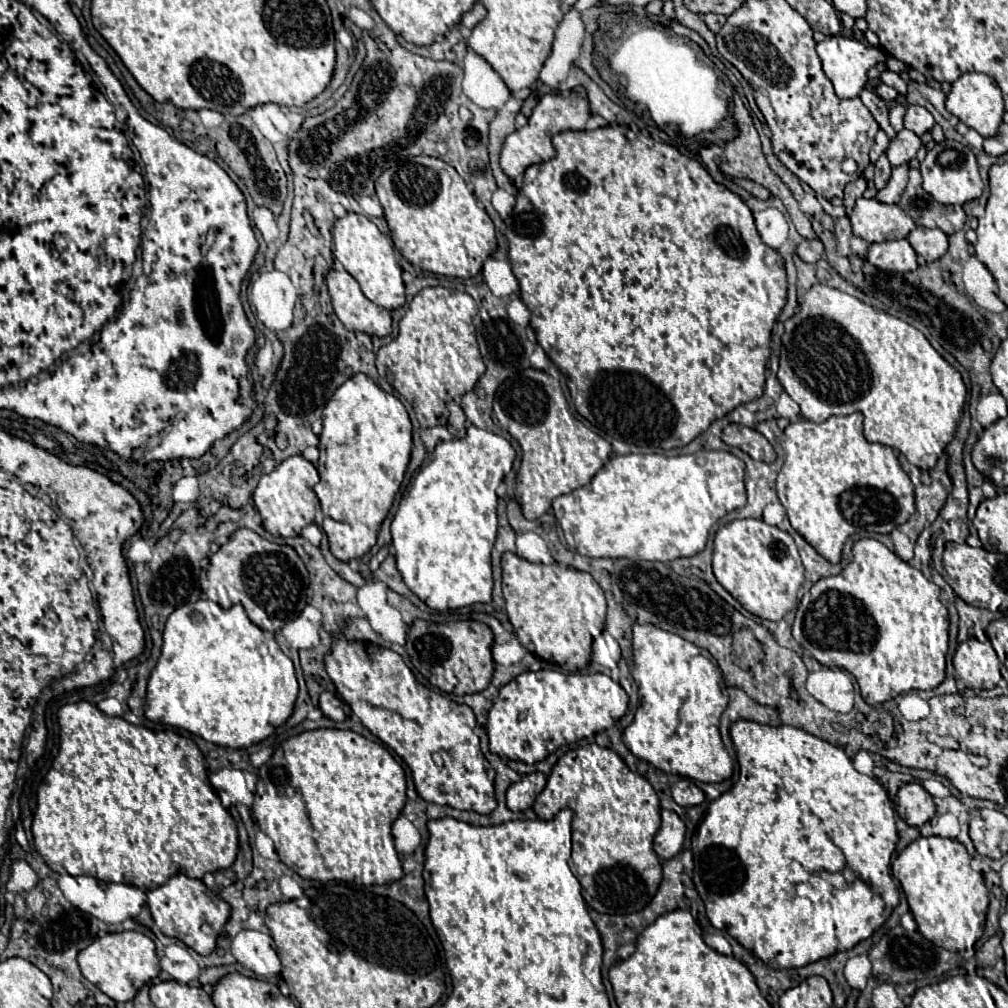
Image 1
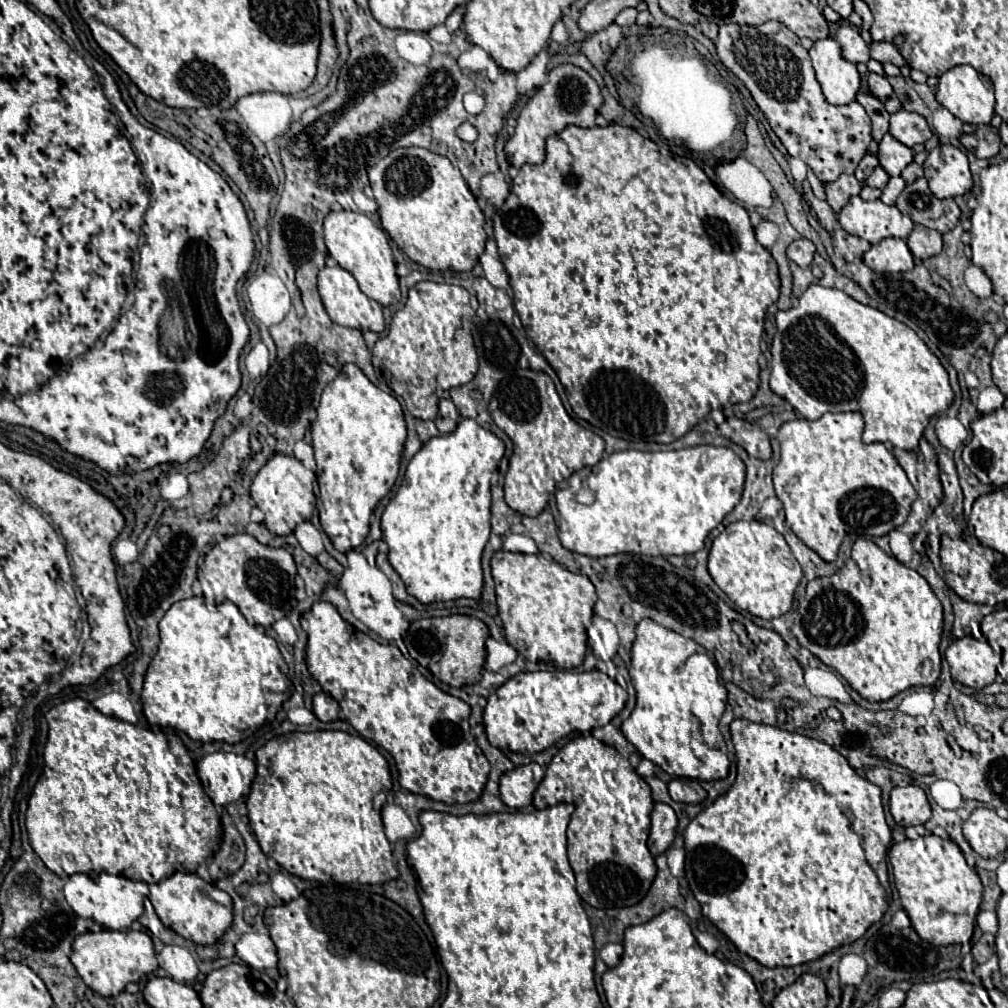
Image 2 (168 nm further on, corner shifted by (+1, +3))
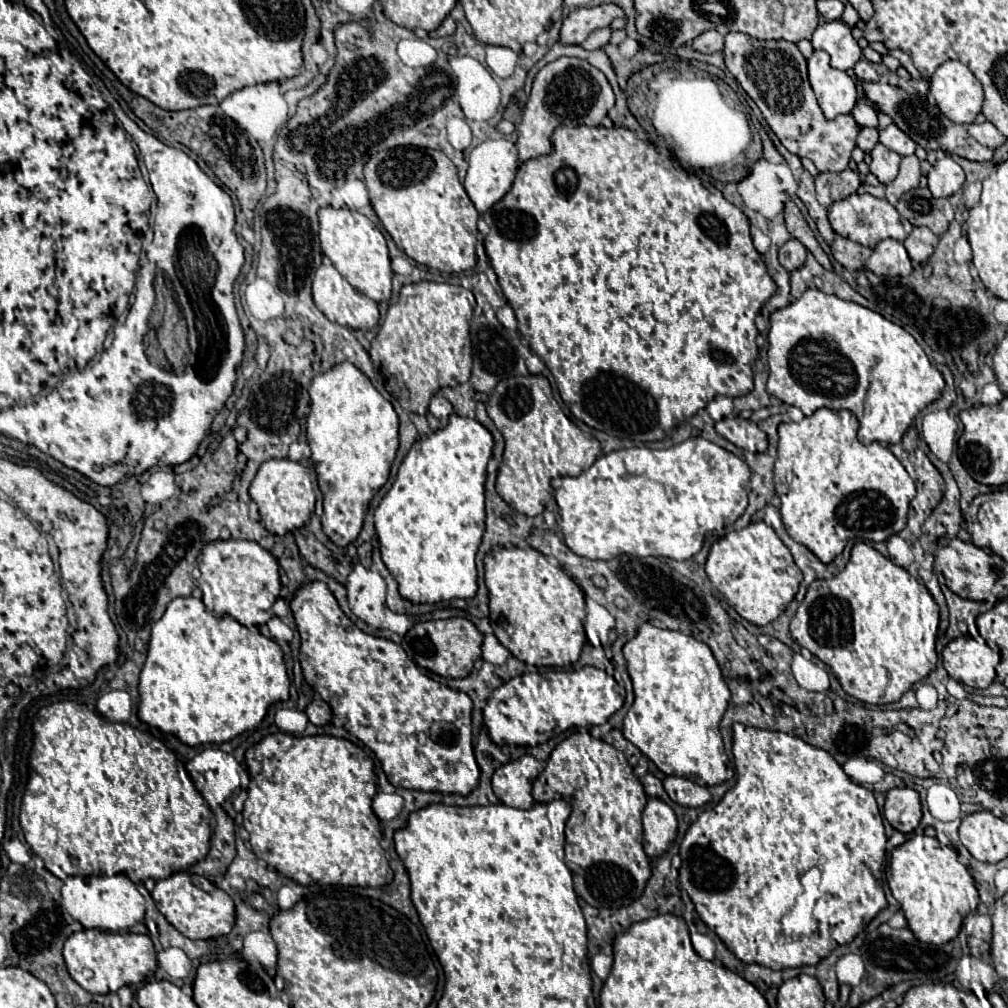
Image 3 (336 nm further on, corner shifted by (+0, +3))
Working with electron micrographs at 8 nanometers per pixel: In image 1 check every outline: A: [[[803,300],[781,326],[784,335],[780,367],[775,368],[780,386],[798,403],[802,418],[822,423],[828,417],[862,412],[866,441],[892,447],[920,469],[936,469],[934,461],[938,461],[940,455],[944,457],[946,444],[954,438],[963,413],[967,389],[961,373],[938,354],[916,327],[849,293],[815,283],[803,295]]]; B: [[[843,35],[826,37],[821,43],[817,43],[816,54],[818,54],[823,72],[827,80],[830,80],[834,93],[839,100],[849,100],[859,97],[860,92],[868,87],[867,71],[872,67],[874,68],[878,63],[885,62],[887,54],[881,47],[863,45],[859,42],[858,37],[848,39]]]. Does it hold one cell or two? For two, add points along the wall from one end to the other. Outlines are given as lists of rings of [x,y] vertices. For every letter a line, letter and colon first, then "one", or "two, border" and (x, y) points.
A: one
B: one

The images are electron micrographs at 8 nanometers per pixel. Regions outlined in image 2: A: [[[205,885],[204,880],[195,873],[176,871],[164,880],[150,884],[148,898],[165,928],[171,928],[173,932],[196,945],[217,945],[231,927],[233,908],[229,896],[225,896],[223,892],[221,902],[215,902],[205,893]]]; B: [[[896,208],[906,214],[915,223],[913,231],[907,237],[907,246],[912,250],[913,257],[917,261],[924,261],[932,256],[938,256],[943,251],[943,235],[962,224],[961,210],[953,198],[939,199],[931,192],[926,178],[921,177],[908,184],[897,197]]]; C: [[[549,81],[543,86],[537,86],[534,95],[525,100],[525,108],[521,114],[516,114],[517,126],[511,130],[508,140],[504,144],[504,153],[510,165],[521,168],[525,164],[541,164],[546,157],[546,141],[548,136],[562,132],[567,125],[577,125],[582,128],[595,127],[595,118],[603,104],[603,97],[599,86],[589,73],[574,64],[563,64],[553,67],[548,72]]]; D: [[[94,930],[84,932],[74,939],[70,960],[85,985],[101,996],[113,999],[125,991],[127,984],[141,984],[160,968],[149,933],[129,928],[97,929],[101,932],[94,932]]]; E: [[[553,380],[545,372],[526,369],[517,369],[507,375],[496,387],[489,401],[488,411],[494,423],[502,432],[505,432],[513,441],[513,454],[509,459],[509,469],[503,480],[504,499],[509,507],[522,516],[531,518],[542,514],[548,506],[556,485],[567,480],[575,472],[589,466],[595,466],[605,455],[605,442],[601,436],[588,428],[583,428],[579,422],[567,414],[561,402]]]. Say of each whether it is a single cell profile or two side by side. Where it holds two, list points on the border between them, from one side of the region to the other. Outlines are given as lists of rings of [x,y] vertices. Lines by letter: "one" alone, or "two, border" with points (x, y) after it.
A: one
B: two, border (915, 224), (920, 223), (937, 229), (941, 233)
C: one
D: one
E: one

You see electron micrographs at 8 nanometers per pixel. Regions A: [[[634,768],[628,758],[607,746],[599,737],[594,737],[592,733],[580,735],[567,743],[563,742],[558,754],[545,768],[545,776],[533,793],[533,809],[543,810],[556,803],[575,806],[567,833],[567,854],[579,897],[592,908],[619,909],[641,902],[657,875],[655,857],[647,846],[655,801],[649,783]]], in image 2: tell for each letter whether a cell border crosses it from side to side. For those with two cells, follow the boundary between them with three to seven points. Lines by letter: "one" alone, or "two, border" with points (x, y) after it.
A: one

